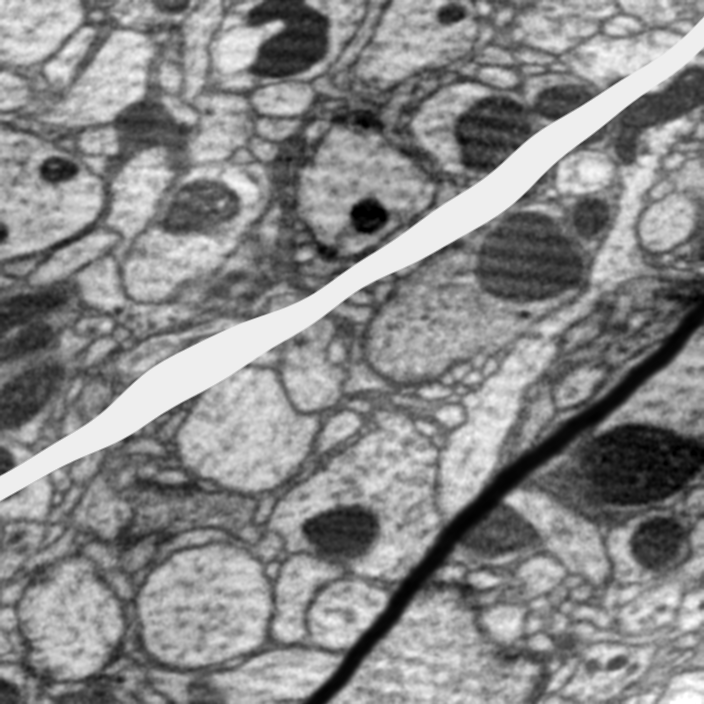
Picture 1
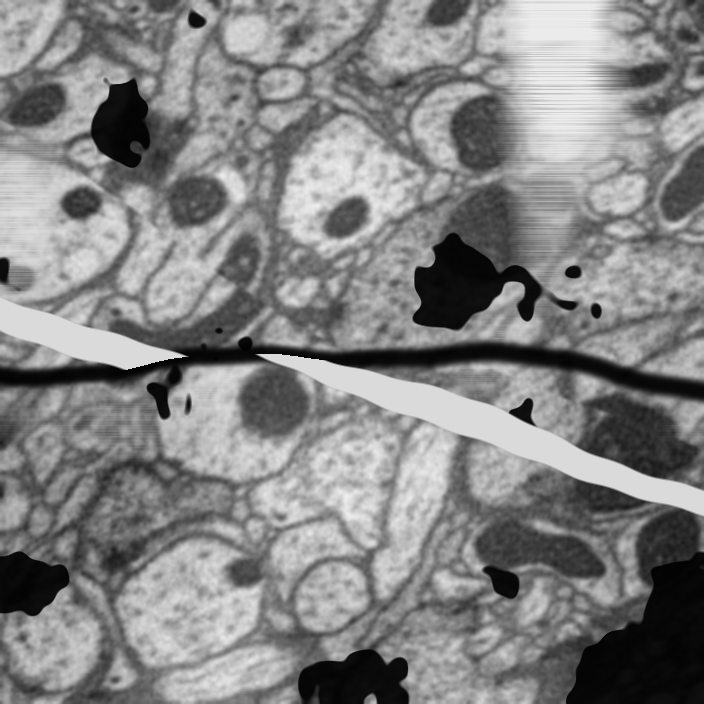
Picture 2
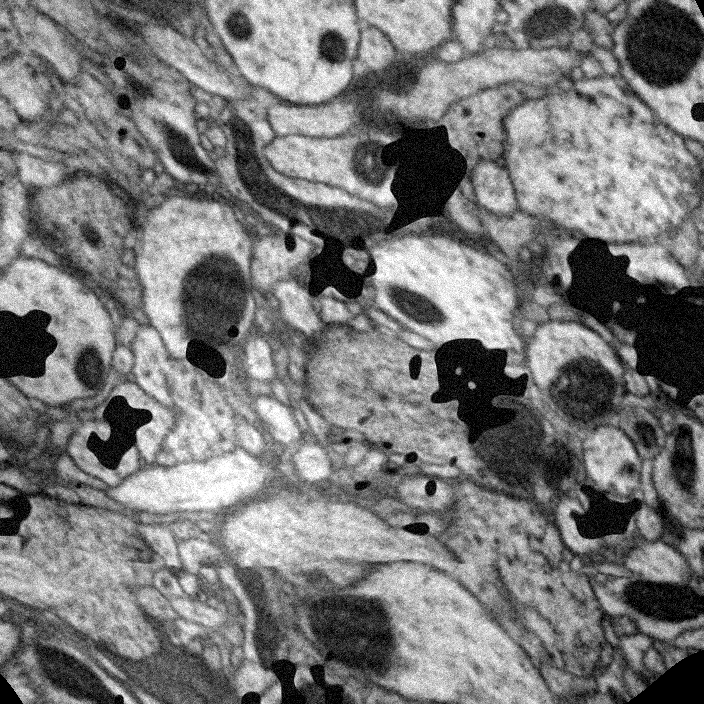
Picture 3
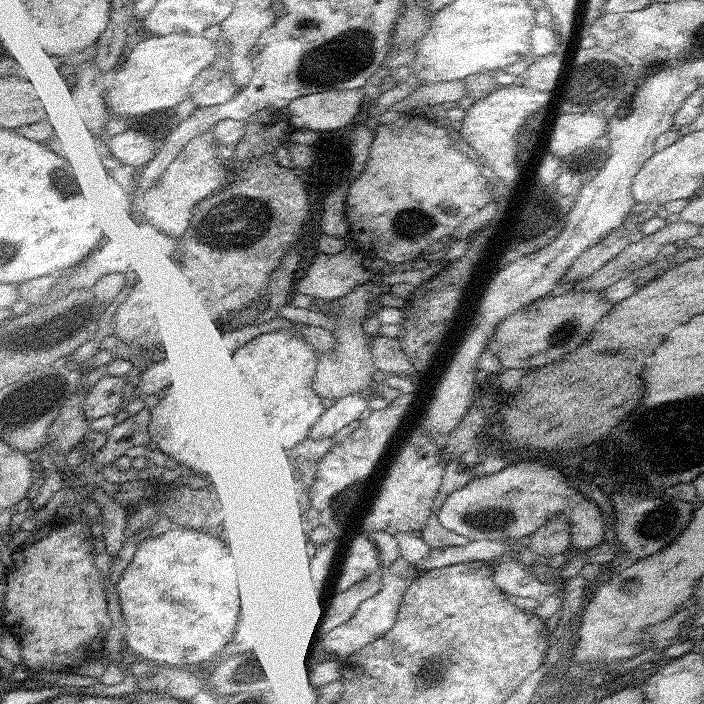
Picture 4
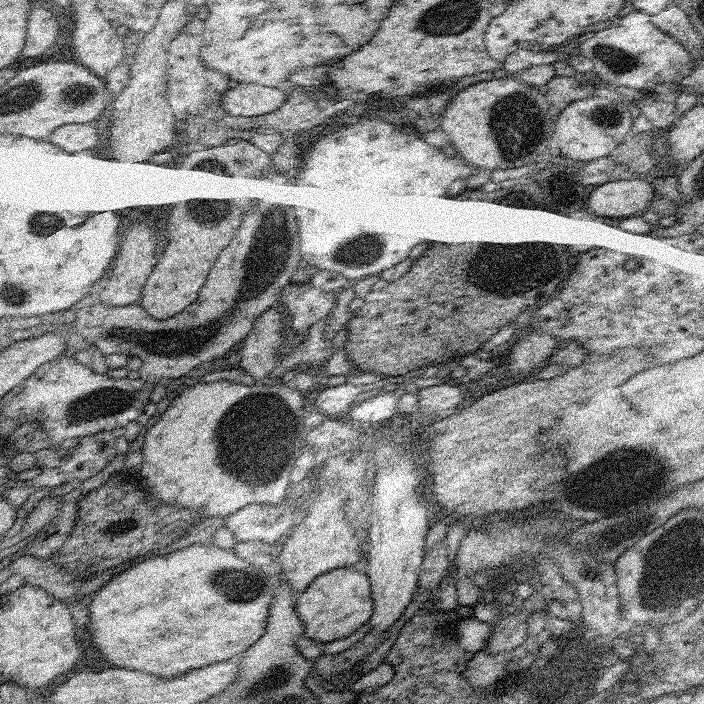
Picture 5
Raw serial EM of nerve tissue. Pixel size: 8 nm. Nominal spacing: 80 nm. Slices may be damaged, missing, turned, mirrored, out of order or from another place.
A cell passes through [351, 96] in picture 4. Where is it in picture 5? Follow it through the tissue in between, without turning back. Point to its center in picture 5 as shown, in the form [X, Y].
[243, 100]

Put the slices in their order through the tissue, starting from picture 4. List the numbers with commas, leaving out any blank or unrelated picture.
4, 1, 2, 3, 5

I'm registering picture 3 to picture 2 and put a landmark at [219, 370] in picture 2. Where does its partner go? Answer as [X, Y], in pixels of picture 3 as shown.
[223, 233]

